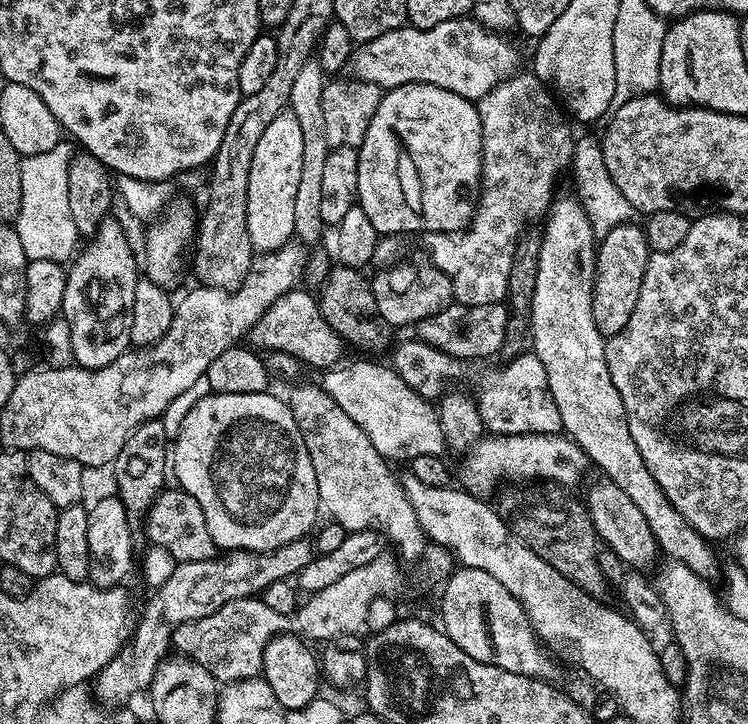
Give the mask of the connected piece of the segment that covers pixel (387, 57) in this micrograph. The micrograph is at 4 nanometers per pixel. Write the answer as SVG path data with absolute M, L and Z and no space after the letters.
M475 18L438 22L438 26L429 28L405 26L390 30L386 34L378 34L378 38L373 40L357 43L352 49L351 58L348 59L347 71L355 79L374 82L384 90L407 84L429 84L442 86L442 90L454 90L454 94L462 94L462 98L477 102L508 76L515 75L521 67L520 56L508 39L507 35L492 32L482 26Z

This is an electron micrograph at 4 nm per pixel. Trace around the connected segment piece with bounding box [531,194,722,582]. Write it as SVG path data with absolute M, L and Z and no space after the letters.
M557 195L543 221L540 257L538 258L537 282L534 285L532 300L532 344L531 351L546 366L546 382L550 386L550 394L554 398L554 406L558 406L560 427L568 439L584 451L585 456L593 465L601 468L603 475L618 490L623 490L642 510L642 518L650 526L656 539L656 547L665 552L668 560L676 560L679 564L690 566L694 574L704 580L716 582L722 576L722 561L716 557L713 545L702 533L690 526L676 507L668 503L664 491L654 482L650 470L646 470L646 462L642 462L642 454L638 454L638 446L634 438L630 438L630 428L626 422L626 410L622 406L622 398L618 388L614 386L614 378L610 378L610 368L606 366L606 338L594 326L592 313L592 295L594 294L594 270L596 269L596 246L598 237L590 226L590 218L586 218L586 210L580 205L575 195Z

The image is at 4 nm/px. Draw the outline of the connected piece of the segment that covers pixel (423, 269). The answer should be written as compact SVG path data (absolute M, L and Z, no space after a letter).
M397 262L377 272L380 273L376 277L373 275L370 280L374 302L378 302L378 314L382 314L382 318L392 325L393 329L400 330L407 324L415 326L453 303L451 279L431 262Z

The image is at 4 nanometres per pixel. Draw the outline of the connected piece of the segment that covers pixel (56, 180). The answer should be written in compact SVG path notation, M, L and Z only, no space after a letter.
M61 142L48 153L26 156L20 161L22 210L14 221L14 227L18 238L22 238L22 250L26 250L29 260L49 260L64 264L73 259L78 248L78 233L70 214L68 193L68 164L74 155L74 148L71 143L67 143Z

